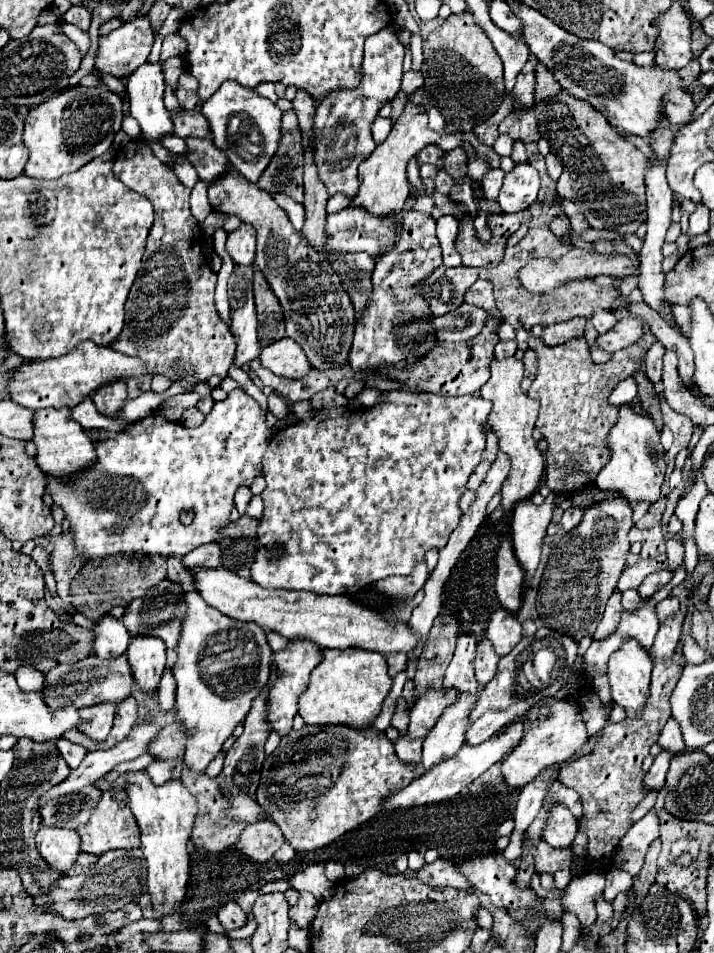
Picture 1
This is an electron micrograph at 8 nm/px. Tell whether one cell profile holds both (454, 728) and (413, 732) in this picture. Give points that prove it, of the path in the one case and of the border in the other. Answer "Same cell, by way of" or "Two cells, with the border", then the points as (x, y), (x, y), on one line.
Two cells, with the border (423, 739), (436, 725), (443, 711), (448, 706), (453, 705), (459, 693)

